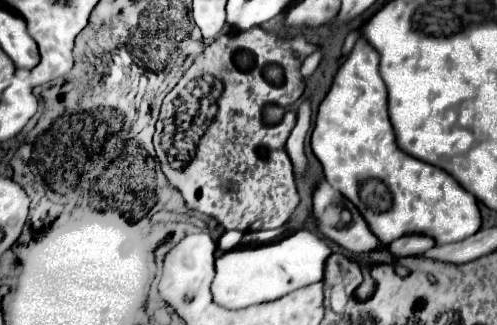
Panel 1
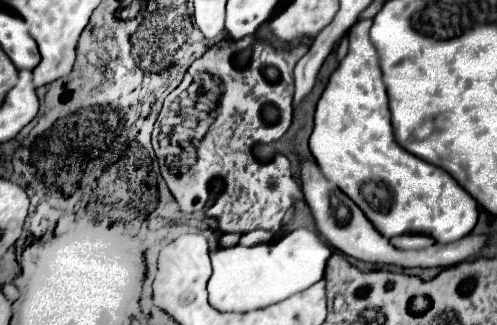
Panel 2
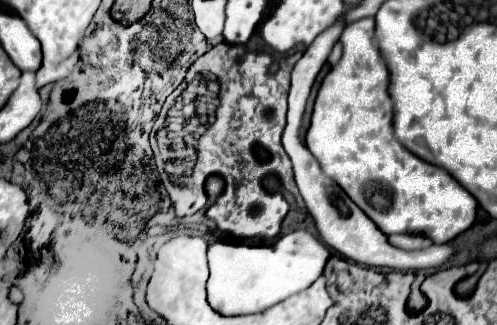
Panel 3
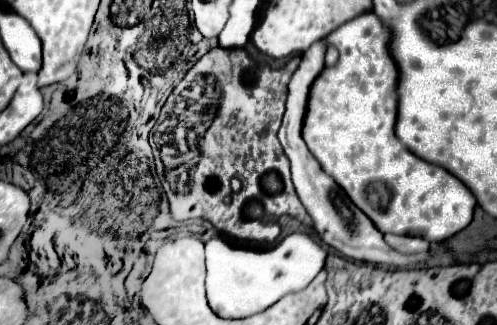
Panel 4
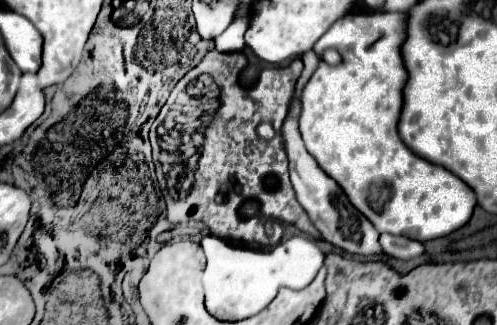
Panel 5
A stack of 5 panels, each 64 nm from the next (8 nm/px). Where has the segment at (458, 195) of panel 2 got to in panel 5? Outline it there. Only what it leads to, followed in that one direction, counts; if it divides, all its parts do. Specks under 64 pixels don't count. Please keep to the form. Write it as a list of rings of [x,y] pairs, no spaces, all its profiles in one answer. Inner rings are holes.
[[[384,12],[358,18],[358,26],[350,26],[346,32],[344,26],[332,26],[314,46],[318,54],[326,48],[336,48],[342,56],[342,62],[328,66],[320,62],[312,80],[302,92],[302,116],[300,132],[306,144],[306,150],[316,158],[320,168],[334,178],[340,188],[346,192],[348,200],[374,224],[378,232],[398,234],[412,240],[434,240],[452,234],[462,228],[476,206],[476,196],[458,176],[426,162],[424,158],[412,154],[400,140],[396,132],[400,108],[402,108],[402,86],[406,82],[406,70],[400,56],[400,44],[404,42],[406,14]]]

